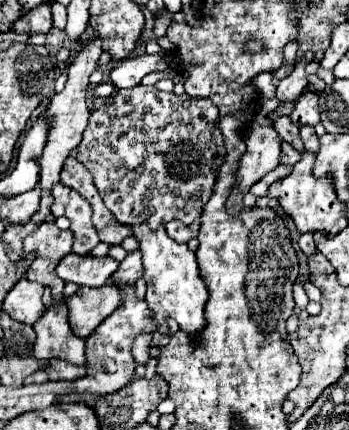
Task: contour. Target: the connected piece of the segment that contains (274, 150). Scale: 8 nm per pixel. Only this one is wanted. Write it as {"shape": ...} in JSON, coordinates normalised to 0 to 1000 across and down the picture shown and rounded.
{"shape":[[[751,277],[728,291],[699,323],[705,356],[688,370],[688,388],[676,398],[676,426],[648,467],[648,486],[659,500],[682,500],[693,491],[693,463],[716,444],[728,426],[739,426],[768,398],[791,393],[802,379],[802,314],[791,314],[785,295],[768,291],[768,277]]]}

